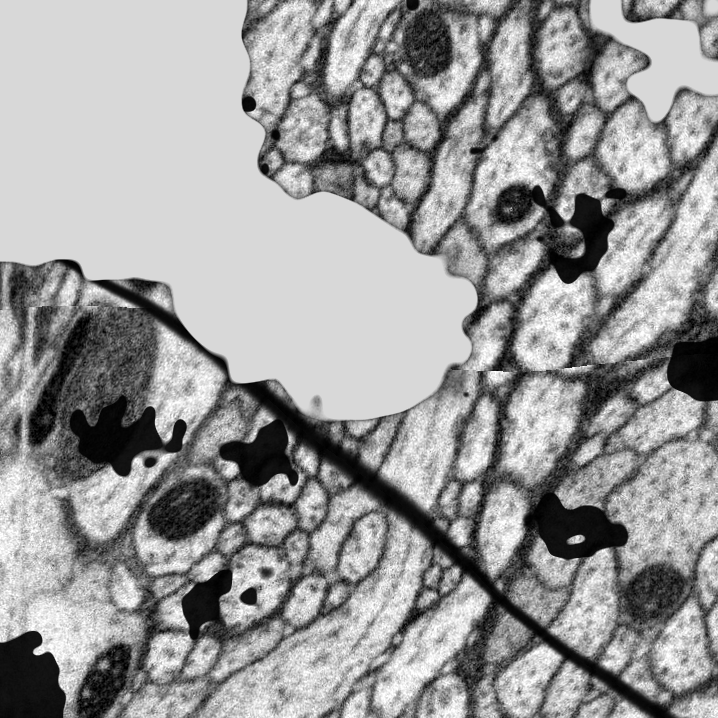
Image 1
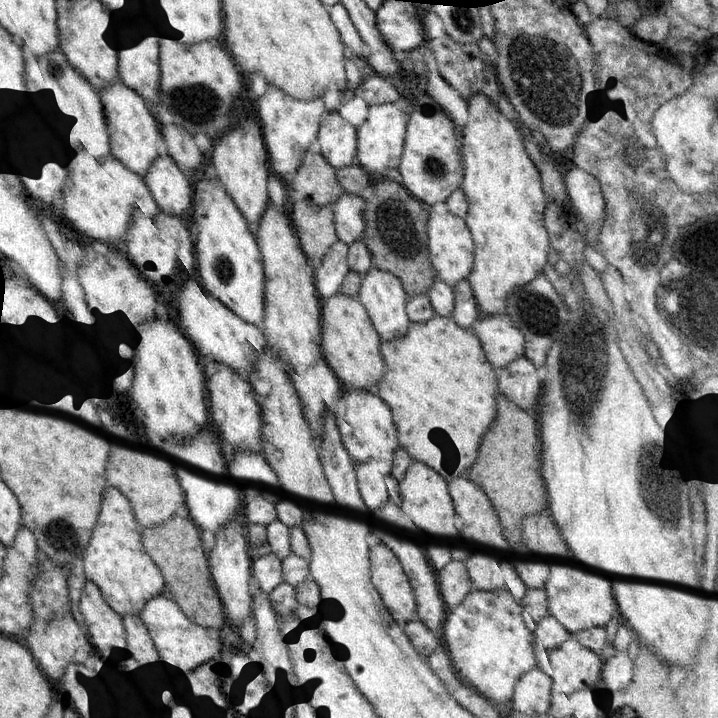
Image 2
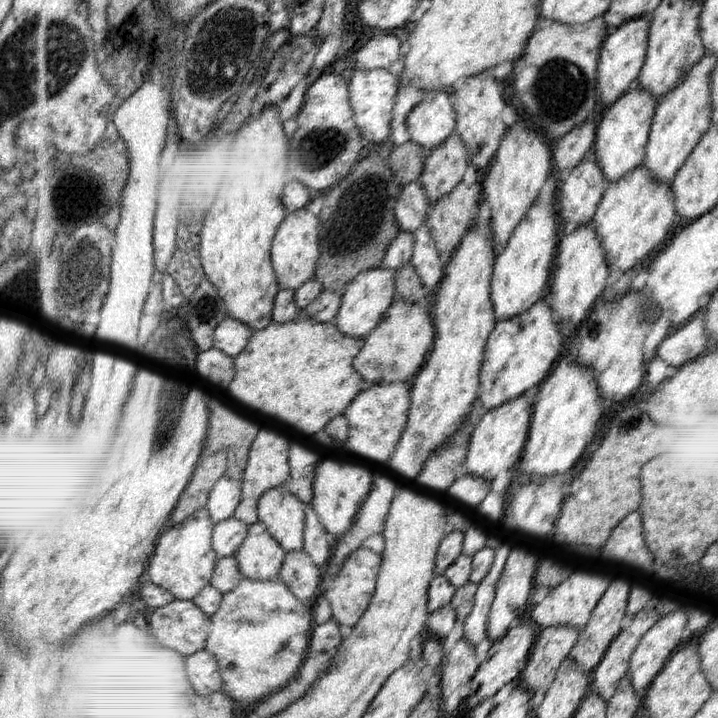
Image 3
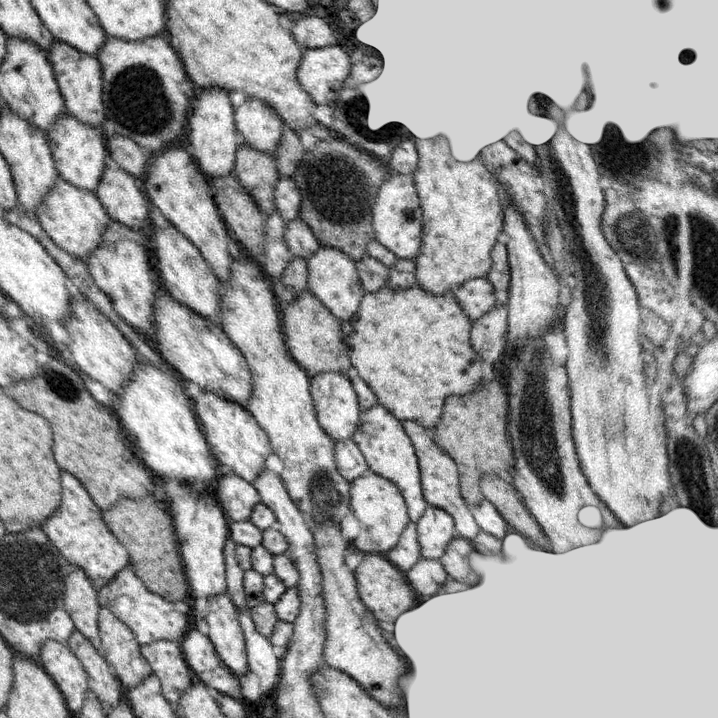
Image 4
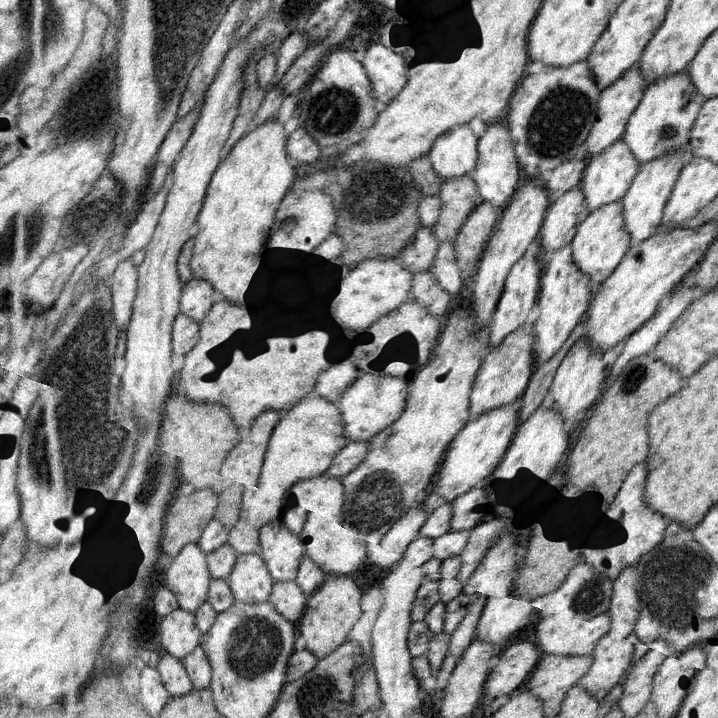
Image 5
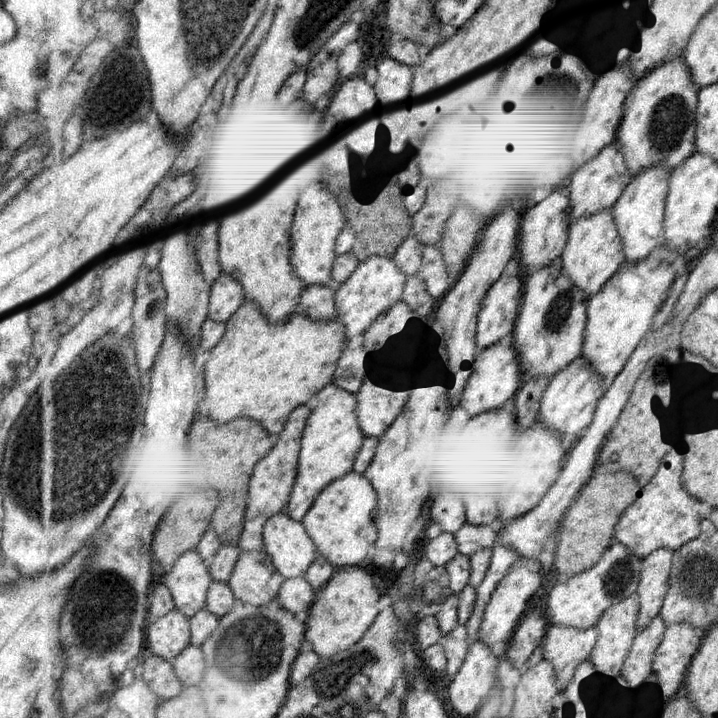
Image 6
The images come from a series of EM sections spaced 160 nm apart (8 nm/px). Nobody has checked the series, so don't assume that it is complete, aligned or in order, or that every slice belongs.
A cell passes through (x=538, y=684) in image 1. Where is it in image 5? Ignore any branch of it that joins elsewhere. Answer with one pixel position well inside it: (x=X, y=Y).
(x=574, y=631)

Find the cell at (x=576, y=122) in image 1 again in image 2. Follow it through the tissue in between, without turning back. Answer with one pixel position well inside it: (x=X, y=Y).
(x=169, y=187)

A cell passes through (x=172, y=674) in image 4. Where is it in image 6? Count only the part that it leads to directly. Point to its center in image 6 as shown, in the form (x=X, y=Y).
(x=566, y=648)

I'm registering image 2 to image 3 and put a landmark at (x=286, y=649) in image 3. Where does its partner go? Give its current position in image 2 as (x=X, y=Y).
(x=467, y=661)

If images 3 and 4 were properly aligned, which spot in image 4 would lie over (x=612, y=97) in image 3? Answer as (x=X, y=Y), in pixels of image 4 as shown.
(x=80, y=99)

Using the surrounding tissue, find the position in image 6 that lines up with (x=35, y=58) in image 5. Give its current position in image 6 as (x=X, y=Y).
(x=54, y=65)

